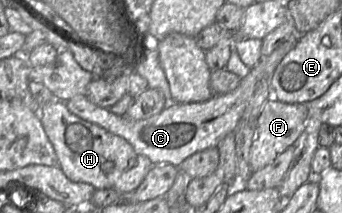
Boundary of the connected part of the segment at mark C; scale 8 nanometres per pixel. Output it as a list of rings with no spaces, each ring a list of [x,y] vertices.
[[[296,35],[269,56],[262,57],[233,91],[214,95],[201,103],[169,103],[159,114],[148,119],[135,121],[116,115],[108,108],[95,105],[86,96],[76,96],[66,101],[66,105],[69,111],[79,118],[124,138],[137,154],[146,156],[154,165],[172,164],[179,167],[188,157],[217,147],[227,134],[234,132],[258,84],[264,78],[271,78],[278,64],[295,47],[298,37],[299,35]]]

